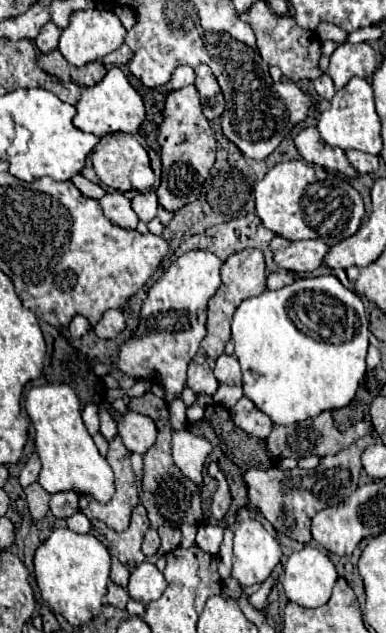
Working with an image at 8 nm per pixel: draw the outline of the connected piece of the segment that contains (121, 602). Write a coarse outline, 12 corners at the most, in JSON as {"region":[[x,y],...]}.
{"region":[[108,583],[106,601],[118,609],[126,609],[126,589]]}

